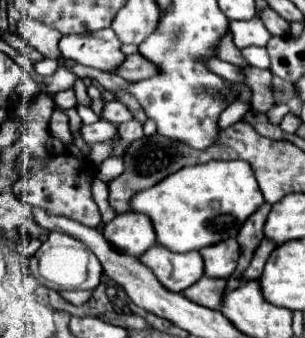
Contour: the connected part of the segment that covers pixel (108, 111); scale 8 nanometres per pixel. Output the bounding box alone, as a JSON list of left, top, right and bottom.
[103,99,133,125]

